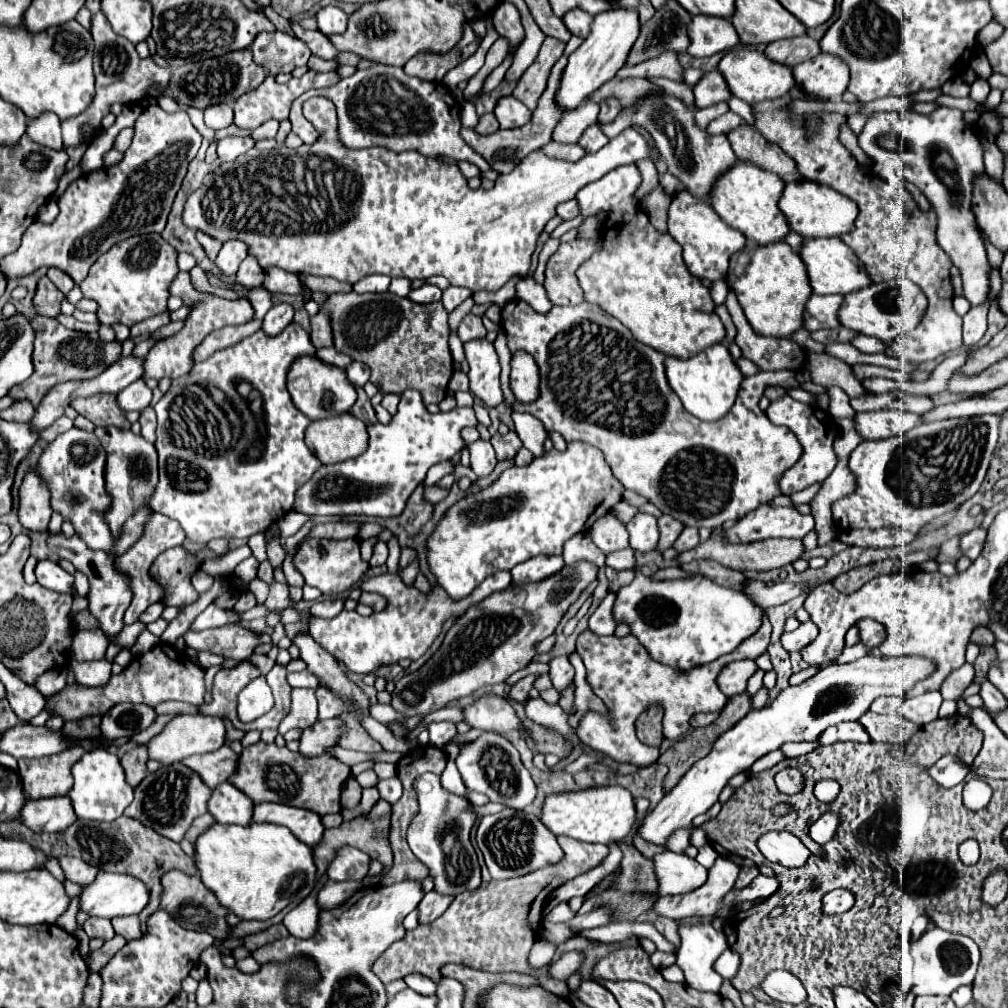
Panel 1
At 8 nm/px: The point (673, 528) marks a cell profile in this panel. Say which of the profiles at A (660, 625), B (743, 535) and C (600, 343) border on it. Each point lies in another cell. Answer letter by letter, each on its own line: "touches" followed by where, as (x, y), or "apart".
A: apart
B: apart
C: touches (675, 518)

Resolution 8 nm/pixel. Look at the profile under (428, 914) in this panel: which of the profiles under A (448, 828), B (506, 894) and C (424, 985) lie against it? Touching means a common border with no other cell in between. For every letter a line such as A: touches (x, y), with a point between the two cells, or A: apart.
A: touches (443, 893)
B: touches (440, 914)
C: apart

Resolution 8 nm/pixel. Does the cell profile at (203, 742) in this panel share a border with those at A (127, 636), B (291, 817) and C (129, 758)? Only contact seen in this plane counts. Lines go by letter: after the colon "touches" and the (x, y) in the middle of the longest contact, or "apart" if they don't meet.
A: apart
B: apart
C: touches (146, 751)

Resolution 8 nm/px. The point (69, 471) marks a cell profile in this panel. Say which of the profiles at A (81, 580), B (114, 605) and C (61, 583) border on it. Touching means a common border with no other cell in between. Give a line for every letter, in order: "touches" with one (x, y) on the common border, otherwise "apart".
A: apart
B: touches (95, 549)
C: apart

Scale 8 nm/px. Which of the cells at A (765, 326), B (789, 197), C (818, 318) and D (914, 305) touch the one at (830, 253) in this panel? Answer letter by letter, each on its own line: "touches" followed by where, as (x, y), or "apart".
A: touches (805, 271)
B: touches (822, 237)
C: touches (828, 294)
D: touches (858, 289)

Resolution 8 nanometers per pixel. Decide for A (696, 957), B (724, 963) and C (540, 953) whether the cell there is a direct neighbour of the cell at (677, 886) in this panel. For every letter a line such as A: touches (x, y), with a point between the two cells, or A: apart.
A: apart
B: apart
C: apart

